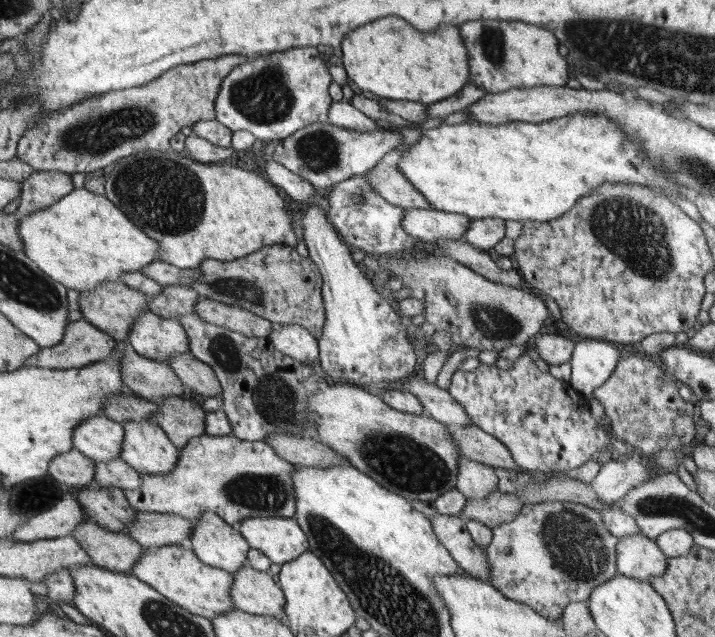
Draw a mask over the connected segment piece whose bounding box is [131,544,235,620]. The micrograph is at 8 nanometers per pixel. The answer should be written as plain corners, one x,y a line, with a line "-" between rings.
177,544
159,546
155,554
149,554
145,550
139,562
135,562
131,574
141,582
147,582
159,594
167,596
173,604
207,620
217,618
235,608
235,602
231,602
231,588
235,584
235,576
221,568
203,564
193,552
187,552

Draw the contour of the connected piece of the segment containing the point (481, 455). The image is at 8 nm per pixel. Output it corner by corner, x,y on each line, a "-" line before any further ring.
447,426
449,434
459,448
461,458
481,462
491,468
503,468
511,472
519,472
521,466
513,460
511,452
491,434
483,432
479,426

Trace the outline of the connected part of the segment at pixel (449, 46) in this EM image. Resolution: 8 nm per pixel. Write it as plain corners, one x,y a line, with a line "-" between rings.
385,16
359,26
341,42
343,68
359,88
383,100
435,104
451,98
469,82
467,52
455,26
439,26
433,34
421,34
405,20

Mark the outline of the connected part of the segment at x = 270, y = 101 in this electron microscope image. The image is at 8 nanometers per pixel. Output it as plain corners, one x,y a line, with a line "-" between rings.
291,48
275,54
259,54
253,56
249,62
237,66
227,78
223,80
221,88
217,90
215,98
215,120
219,120
225,128
231,132
245,130
251,132
255,138
263,142
281,142
283,138
289,138
297,130
311,126
315,122
329,122
329,110
331,110
331,100
327,94
327,86
331,84
329,72
325,70
321,58
321,52
317,48

